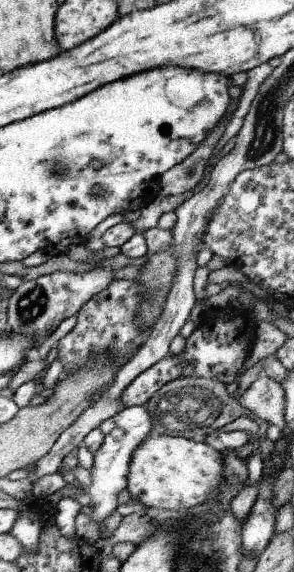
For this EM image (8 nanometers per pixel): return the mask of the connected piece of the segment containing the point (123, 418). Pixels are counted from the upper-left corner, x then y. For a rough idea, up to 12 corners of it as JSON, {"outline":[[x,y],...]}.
{"outline":[[145,404],[104,419],[87,487],[90,518],[103,521],[126,489],[129,459],[152,434]]}

